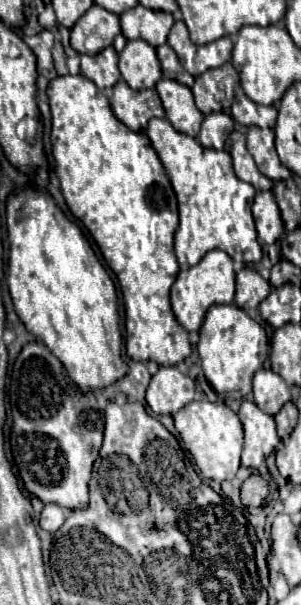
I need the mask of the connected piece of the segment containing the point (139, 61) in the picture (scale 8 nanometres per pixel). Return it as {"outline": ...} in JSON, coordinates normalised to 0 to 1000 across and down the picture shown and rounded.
{"outline":[[[432,66],[399,86],[399,119],[439,149],[512,145],[538,129],[518,83],[478,66]]]}

